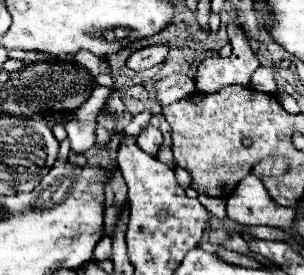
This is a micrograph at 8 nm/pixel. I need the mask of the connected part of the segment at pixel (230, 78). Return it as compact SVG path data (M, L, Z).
M228 19L226 27L228 27L228 37L232 41L232 55L224 57L224 61L216 61L216 57L204 59L198 65L196 89L200 93L214 93L228 85L250 87L250 77L260 65L258 61L254 61L254 53L252 59L248 57L250 45L248 37L240 29L240 23L236 19Z

